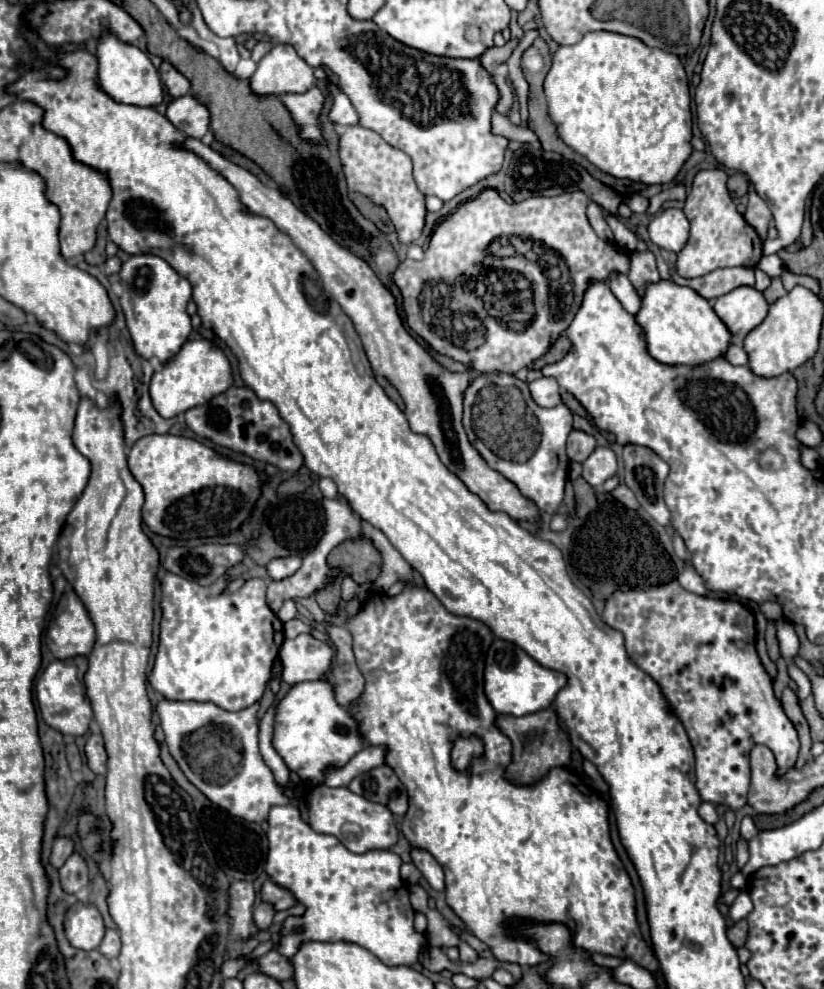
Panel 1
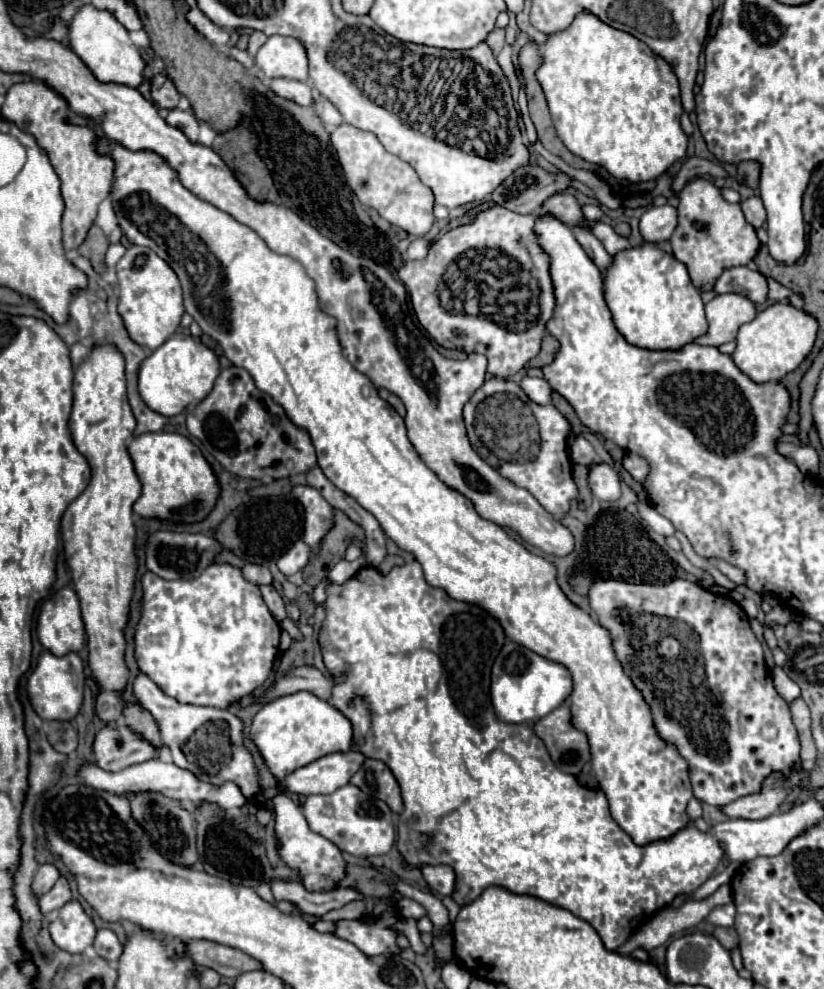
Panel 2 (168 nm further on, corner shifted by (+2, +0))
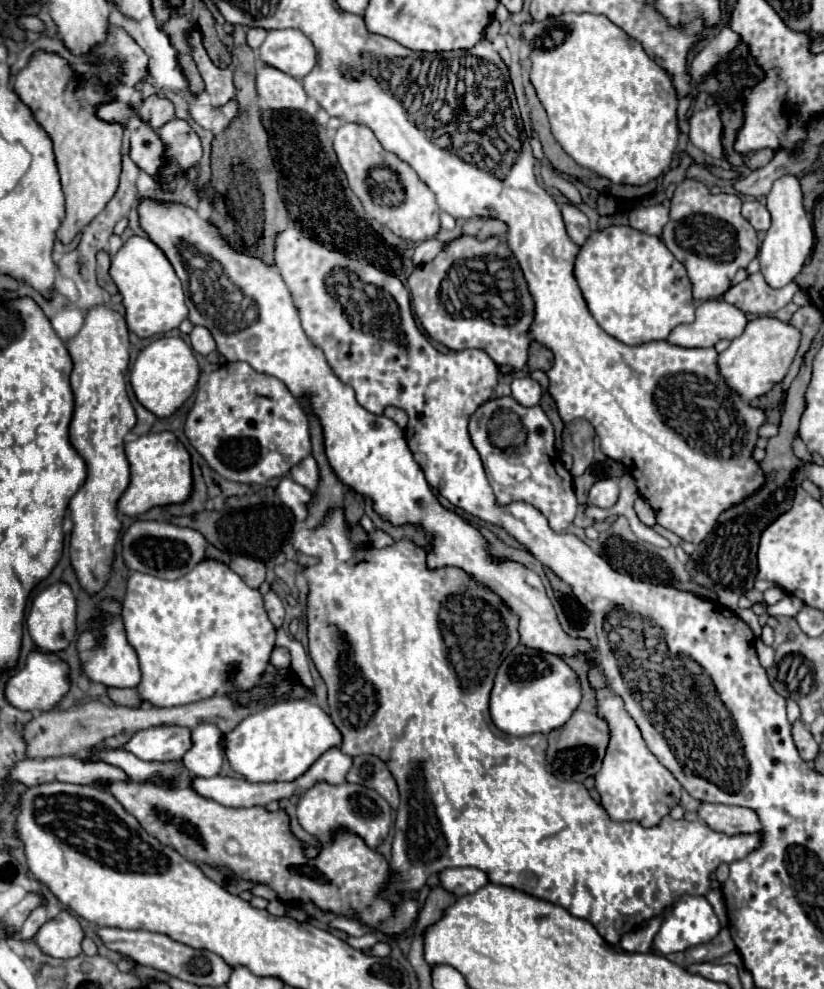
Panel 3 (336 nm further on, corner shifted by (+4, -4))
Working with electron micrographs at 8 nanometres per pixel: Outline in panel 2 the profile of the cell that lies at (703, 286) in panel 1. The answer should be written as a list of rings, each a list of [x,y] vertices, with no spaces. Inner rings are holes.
[[[731,267],[715,281],[713,293],[739,293],[753,303],[763,303],[767,299],[767,281],[759,271],[751,271],[749,267]]]

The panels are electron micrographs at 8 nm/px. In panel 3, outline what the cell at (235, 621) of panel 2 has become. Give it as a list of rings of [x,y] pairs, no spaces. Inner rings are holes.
[[[203,559],[189,575],[167,581],[135,571],[127,581],[123,599],[123,621],[129,643],[135,647],[141,665],[141,683],[137,685],[139,699],[153,707],[181,707],[215,693],[229,693],[233,687],[249,689],[267,669],[269,655],[275,647],[275,627],[267,617],[261,593],[251,589],[225,563]],[[239,663],[241,671],[233,677],[233,685],[225,679],[225,667]]]

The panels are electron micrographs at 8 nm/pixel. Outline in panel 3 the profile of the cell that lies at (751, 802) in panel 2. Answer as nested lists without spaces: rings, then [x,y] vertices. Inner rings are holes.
[[[701,803],[697,815],[713,829],[725,835],[739,833],[757,833],[761,829],[759,817],[755,811],[745,807],[727,807],[715,803]]]

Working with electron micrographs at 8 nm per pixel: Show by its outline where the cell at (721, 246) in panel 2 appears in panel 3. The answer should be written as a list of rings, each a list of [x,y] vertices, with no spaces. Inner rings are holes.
[[[685,179],[677,185],[661,239],[685,265],[693,285],[693,299],[697,301],[717,299],[725,293],[735,273],[747,267],[759,251],[757,233],[741,215],[741,199],[727,193],[711,195],[709,189],[695,179]]]

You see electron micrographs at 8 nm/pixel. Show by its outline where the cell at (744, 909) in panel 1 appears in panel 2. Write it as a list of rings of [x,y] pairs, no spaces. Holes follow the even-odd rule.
[[[729,903],[729,905],[715,907],[715,909],[709,913],[707,921],[711,921],[713,925],[725,925],[725,927],[733,925],[733,921],[735,921],[735,905]]]

